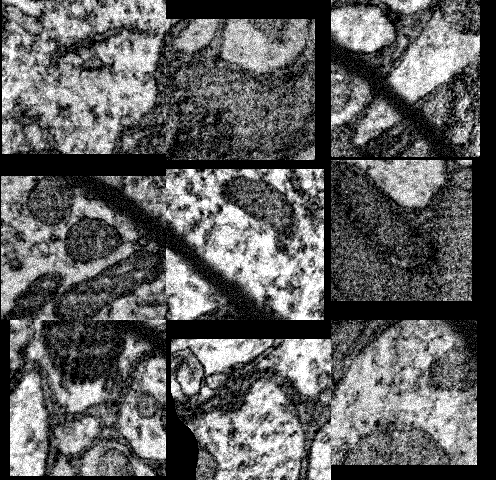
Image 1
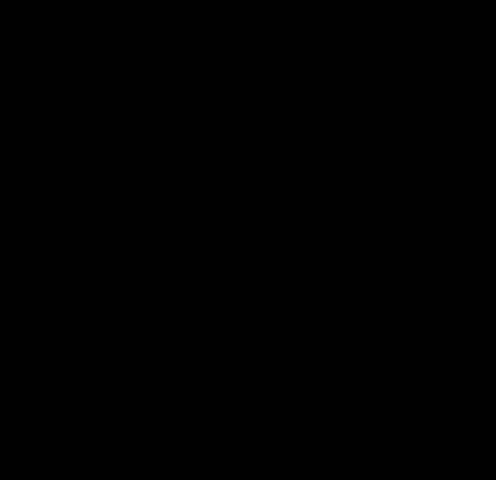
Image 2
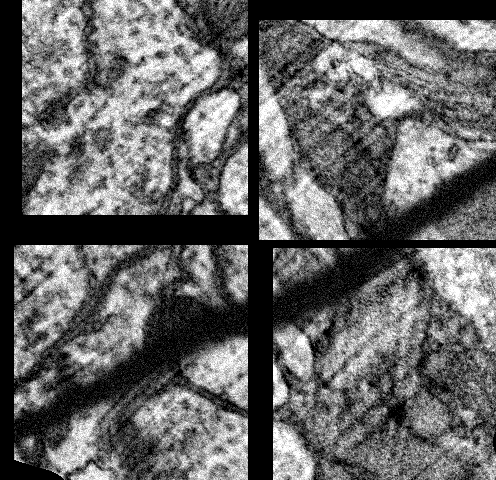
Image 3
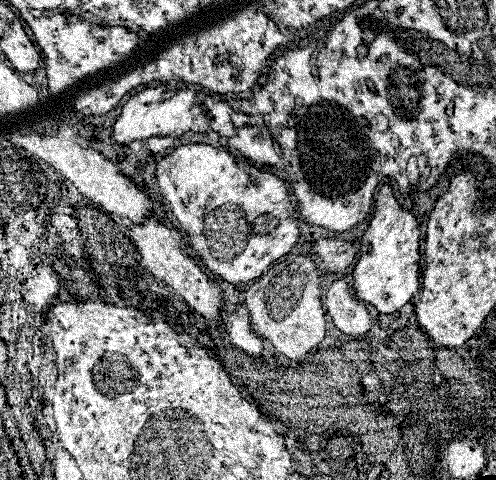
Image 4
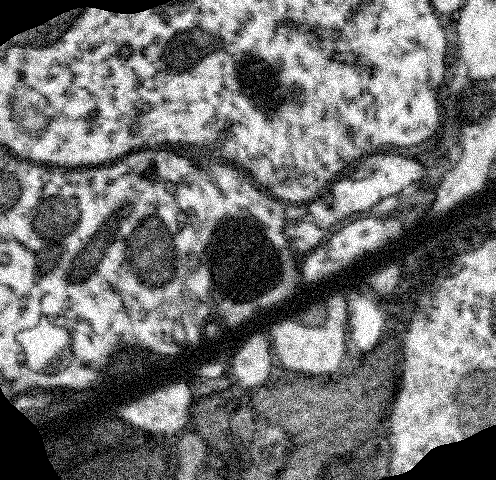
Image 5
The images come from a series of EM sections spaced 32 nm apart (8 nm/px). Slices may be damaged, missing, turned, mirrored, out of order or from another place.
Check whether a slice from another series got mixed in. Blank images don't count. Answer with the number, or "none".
none

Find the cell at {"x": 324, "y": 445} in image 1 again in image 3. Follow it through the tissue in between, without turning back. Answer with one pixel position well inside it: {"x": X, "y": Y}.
{"x": 230, "y": 365}

